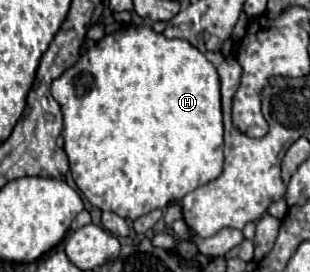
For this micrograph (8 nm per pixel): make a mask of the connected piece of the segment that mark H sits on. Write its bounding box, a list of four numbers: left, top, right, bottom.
[52,26,224,220]

